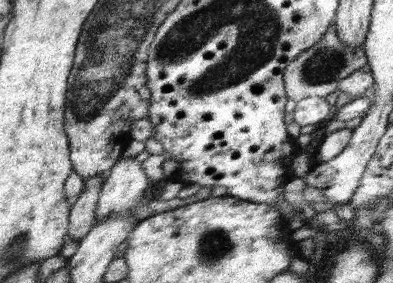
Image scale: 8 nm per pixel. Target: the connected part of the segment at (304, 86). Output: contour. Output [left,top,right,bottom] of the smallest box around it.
[284,24,366,103]

